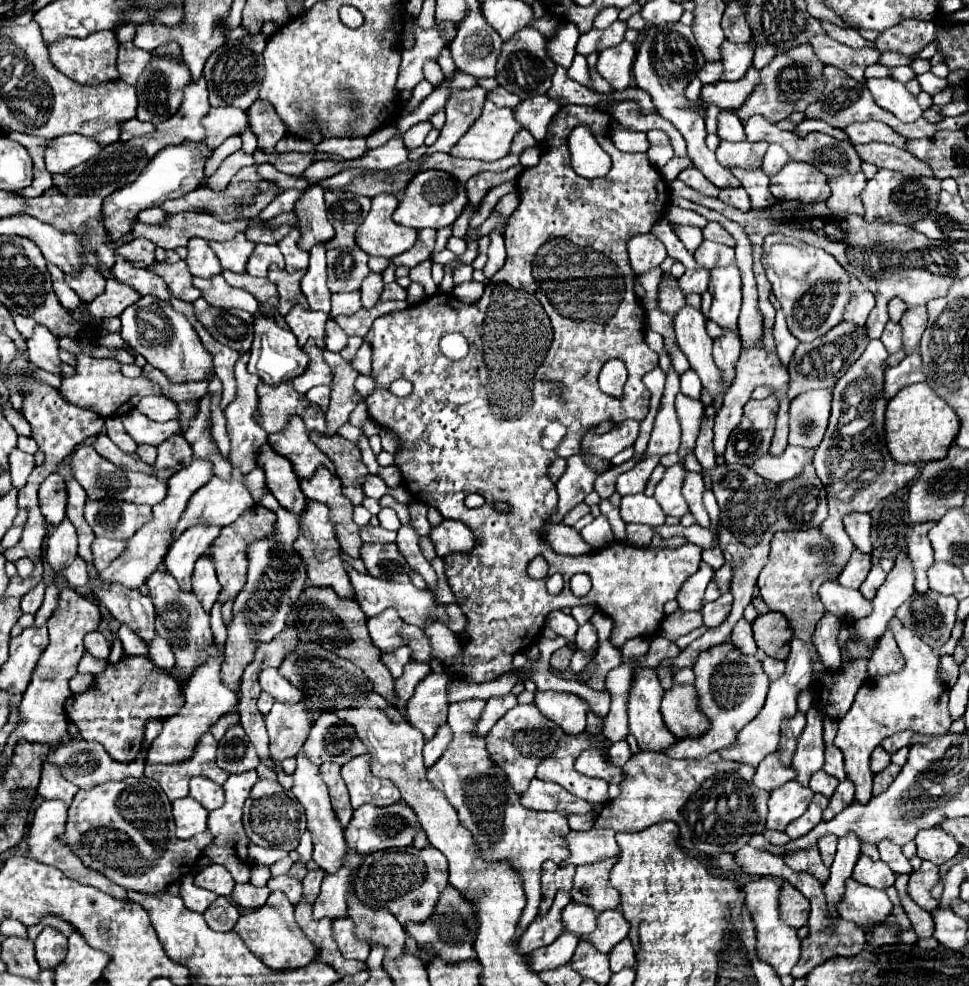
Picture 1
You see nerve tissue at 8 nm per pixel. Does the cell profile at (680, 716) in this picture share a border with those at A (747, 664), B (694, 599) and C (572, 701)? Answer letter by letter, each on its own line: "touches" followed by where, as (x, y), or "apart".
A: touches (704, 715)
B: apart
C: apart

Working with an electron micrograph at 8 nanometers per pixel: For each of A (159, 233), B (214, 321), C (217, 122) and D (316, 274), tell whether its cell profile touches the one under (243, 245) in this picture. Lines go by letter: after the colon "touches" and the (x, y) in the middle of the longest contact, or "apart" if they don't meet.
A: touches (227, 239)
B: apart
C: apart
D: apart

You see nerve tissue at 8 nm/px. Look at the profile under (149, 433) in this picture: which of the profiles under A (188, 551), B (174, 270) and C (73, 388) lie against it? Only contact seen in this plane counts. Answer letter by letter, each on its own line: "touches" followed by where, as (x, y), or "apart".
A: apart
B: apart
C: touches (128, 411)

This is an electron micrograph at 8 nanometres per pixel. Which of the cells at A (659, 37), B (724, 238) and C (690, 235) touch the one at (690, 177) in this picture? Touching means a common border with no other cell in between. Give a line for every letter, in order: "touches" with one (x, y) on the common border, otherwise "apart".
A: touches (706, 177)
B: apart
C: apart

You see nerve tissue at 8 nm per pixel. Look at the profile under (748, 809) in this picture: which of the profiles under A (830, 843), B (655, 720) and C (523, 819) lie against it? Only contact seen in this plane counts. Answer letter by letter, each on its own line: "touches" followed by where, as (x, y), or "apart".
A: apart
B: touches (652, 751)
C: touches (567, 846)

